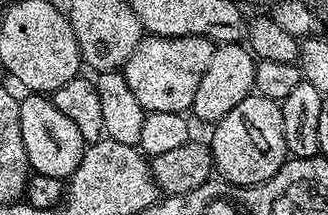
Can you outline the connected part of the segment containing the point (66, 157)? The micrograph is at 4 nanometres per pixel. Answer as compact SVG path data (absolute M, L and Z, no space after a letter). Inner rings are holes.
M26 94L20 100L20 134L24 138L24 150L28 150L28 162L39 176L60 178L65 181L80 166L80 158L86 152L88 142L76 130L76 125L61 110L56 110L53 99L46 94Z

